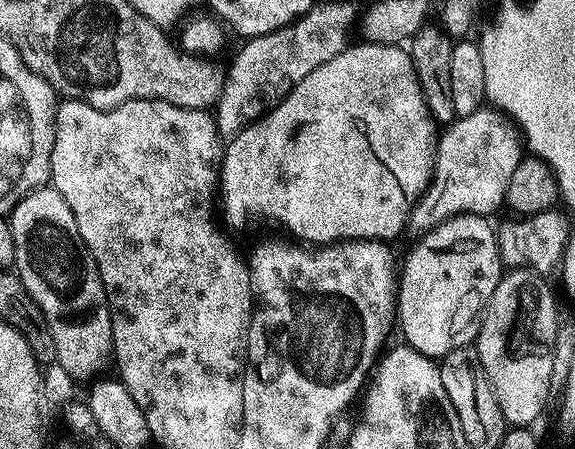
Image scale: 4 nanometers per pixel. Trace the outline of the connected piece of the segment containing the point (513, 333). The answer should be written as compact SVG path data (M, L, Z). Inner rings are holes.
M512 268L501 277L494 288L488 305L478 322L474 343L480 353L480 363L492 385L498 408L502 408L505 423L512 428L528 428L550 401L550 371L554 368L554 344L556 343L556 298L548 287L549 279L535 270Z

